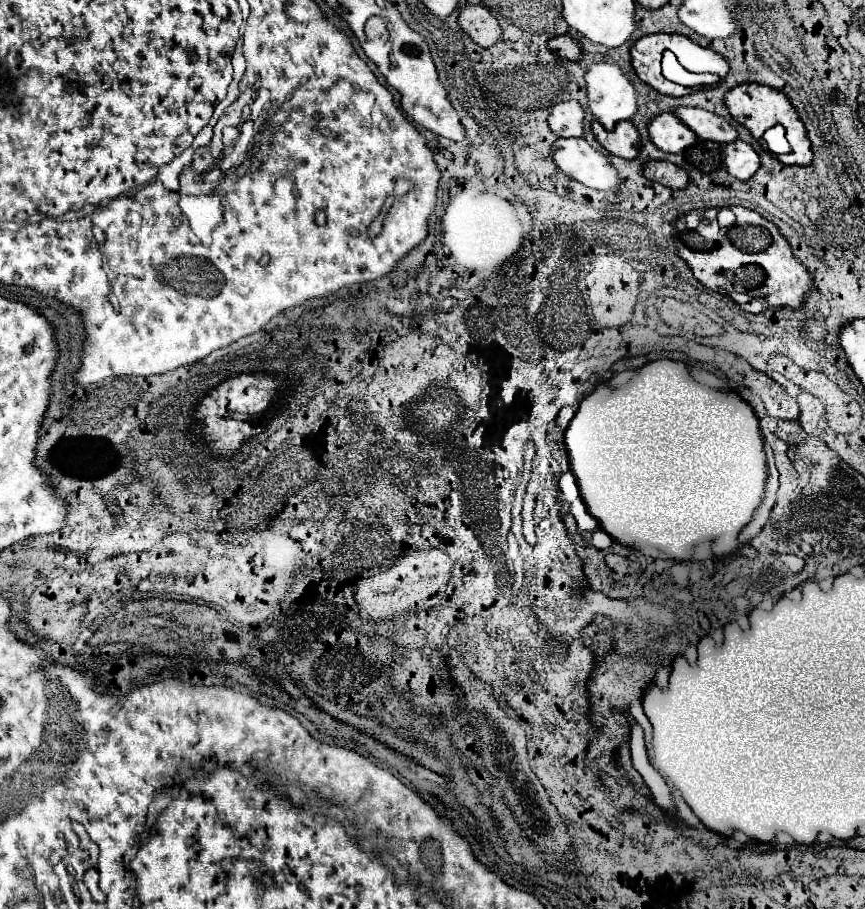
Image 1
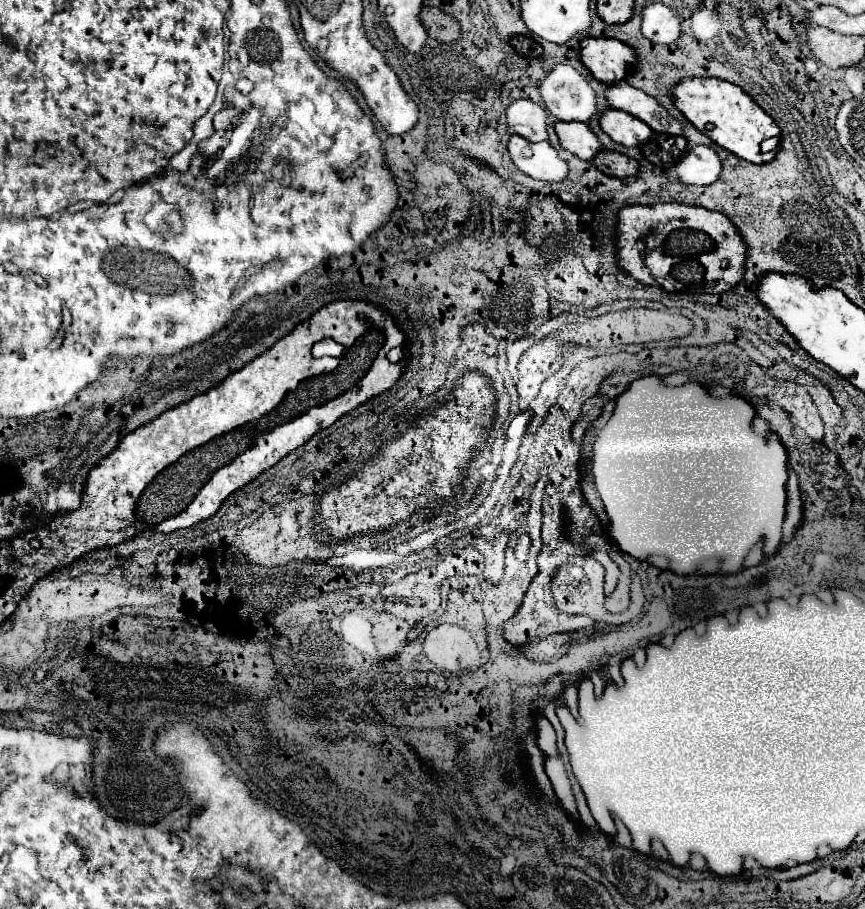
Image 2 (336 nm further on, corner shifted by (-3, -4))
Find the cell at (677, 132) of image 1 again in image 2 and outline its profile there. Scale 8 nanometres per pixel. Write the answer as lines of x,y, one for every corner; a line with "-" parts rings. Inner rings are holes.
606,109
602,113
600,127
612,141
624,147
638,147
652,135
652,129
646,123
630,117
630,113
622,113
616,109

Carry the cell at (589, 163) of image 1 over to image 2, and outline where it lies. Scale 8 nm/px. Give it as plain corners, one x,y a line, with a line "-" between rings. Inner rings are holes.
510,135
506,149
510,153
512,165
532,179
554,183
562,181
562,177
568,173
568,165
558,157
556,149
548,141
532,143
520,135

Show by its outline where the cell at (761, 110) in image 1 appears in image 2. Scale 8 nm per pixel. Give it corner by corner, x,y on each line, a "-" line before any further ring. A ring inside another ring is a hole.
686,77
670,91
678,111
704,135
708,135
716,145
734,153
738,159
750,163
768,163
774,159
776,151
762,153
760,143
768,137
780,137
780,129
770,115
766,115
738,85
732,85
714,77

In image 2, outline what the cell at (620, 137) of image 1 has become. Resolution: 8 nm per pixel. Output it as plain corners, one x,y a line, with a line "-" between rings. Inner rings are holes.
558,121
558,123
554,123
554,131
558,135
560,147
580,159
590,161
592,157
596,157
598,149
602,149
598,137
588,129
586,123

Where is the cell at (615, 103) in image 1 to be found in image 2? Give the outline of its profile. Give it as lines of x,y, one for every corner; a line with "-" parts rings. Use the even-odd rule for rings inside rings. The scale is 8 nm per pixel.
556,65
538,85
544,109
560,121
588,121
596,113
596,95
586,79
568,65

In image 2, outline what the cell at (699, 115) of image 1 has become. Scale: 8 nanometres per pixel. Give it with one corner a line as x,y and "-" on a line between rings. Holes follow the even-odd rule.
618,81
614,85
608,85
604,95
606,95
606,101
612,109
620,109
620,111
626,111
626,113
638,117
652,131
668,133
668,135
682,135
680,123
676,119
672,119
668,115
668,111
664,111
654,97
648,97
640,89
630,87
626,81

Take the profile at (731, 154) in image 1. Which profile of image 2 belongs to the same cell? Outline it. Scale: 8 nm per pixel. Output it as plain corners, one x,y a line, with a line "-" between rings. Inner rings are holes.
706,145
692,147
676,165
676,181
682,185
710,185
720,177
722,161

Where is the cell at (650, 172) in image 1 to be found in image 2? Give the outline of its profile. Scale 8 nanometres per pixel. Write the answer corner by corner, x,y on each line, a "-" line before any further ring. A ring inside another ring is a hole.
602,149
594,159
592,159
594,167
610,177
620,177
620,179
626,179
626,177
634,177
638,173
638,163
622,153
616,153
616,151
606,151

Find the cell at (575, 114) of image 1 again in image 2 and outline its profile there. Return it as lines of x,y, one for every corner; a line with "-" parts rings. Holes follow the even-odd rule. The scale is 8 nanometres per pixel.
514,101
506,107
508,131
528,141
546,141
546,111
534,101

